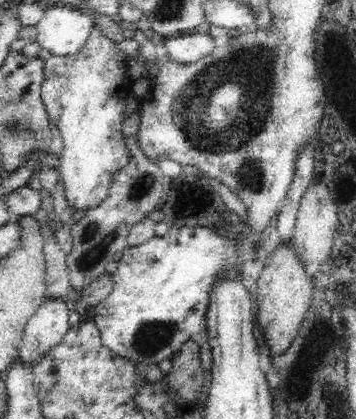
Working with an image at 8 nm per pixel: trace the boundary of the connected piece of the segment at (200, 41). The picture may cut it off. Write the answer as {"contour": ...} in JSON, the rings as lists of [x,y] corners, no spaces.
{"contour":[[[193,33],[166,40],[161,40],[162,51],[175,62],[190,64],[209,55],[215,49],[213,36],[203,33]]]}

